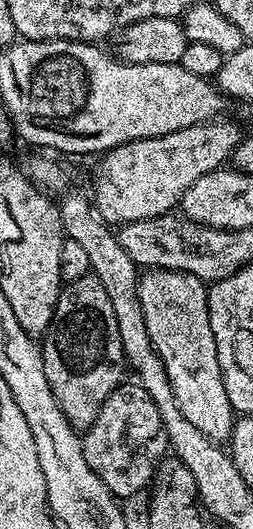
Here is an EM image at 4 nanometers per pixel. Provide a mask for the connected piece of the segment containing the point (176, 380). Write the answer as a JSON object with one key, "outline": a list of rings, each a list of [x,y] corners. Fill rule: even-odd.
{"outline":[[[151,268],[139,276],[137,296],[151,343],[166,369],[182,415],[203,433],[216,439],[227,438],[232,432],[234,410],[218,367],[217,344],[210,328],[207,284],[188,273]]]}

